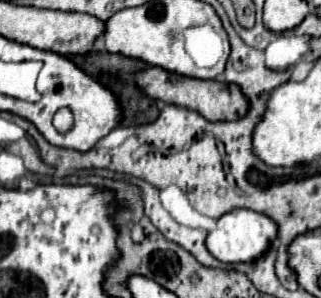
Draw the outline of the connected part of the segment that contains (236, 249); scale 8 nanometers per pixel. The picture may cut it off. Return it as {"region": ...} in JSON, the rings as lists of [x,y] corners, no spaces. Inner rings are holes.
{"region":[[[233,209],[217,219],[215,231],[207,233],[205,243],[209,253],[223,263],[247,263],[261,257],[269,247],[269,241],[275,237],[277,237],[277,225],[267,215],[261,215],[251,209]]]}

